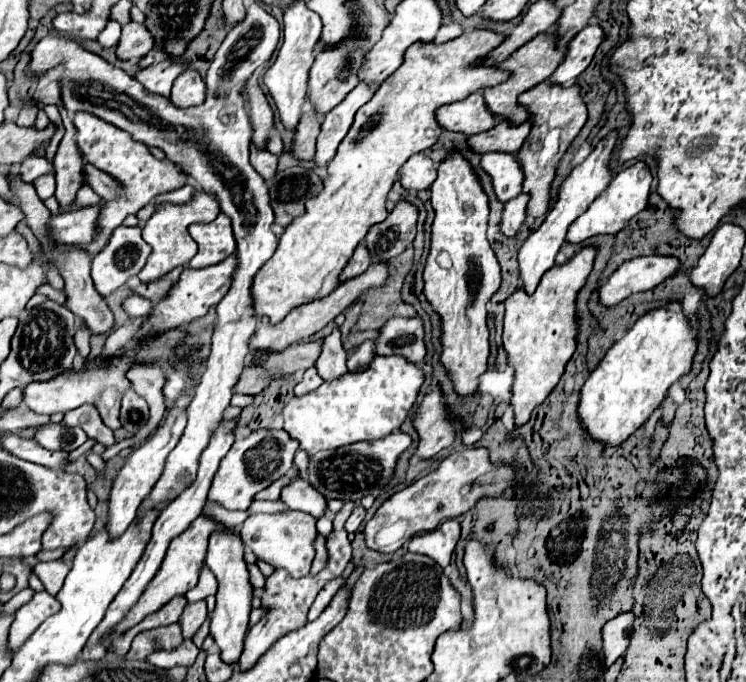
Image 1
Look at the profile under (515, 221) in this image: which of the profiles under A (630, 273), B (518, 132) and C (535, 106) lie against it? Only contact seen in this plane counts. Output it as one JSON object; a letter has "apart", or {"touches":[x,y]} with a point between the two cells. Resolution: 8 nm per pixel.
{"A":"apart","B":"apart","C":{"touches":[527,203]}}

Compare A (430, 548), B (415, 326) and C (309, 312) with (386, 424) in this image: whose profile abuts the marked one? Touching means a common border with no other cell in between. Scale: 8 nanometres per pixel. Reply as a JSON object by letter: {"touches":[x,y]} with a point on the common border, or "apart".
{"A":"apart","B":{"touches":[400,356]},"C":"apart"}

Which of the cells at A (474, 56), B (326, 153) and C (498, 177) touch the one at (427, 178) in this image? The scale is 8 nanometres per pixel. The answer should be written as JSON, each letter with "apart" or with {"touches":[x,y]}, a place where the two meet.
{"A":{"touches":[406,161]},"B":"apart","C":"apart"}

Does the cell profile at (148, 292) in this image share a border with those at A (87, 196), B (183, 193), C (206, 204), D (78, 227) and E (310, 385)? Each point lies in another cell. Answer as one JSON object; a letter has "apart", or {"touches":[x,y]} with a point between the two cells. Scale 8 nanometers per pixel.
{"A":"apart","B":"apart","C":{"touches":[161,276]},"D":"apart","E":"apart"}

